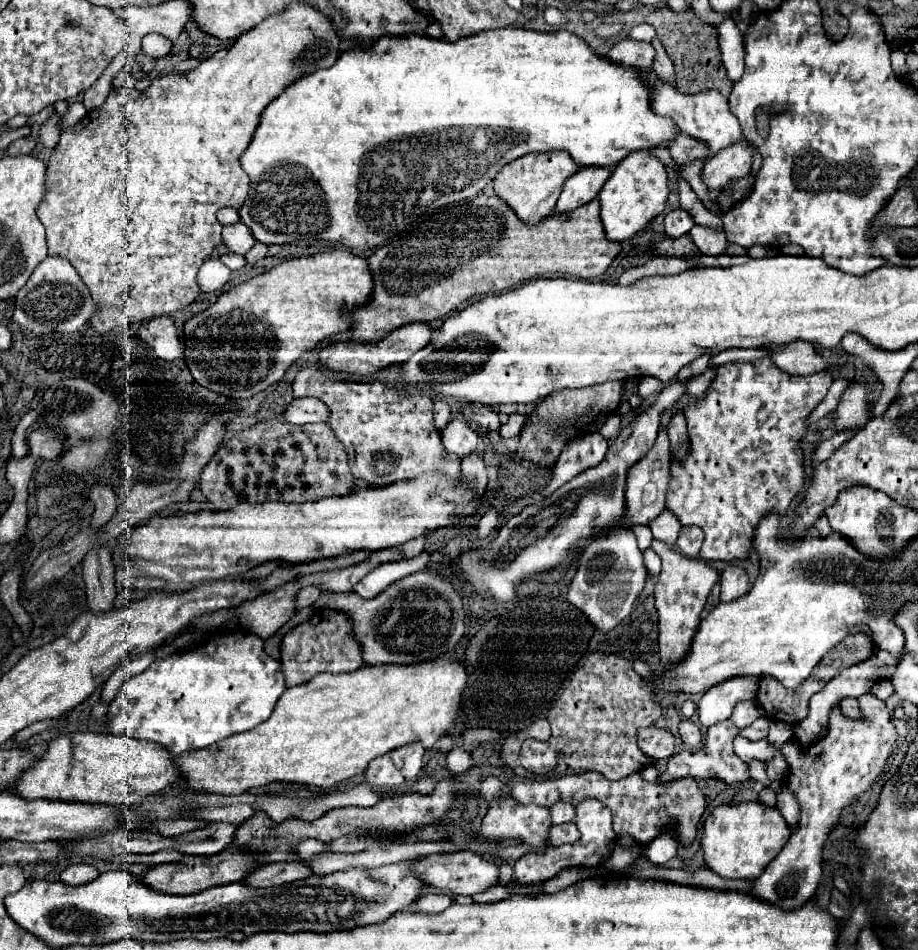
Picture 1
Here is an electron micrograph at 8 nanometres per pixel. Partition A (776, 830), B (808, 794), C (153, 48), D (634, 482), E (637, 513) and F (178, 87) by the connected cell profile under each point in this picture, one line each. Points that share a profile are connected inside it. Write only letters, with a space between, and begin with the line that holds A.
A
B
C
D E
F

